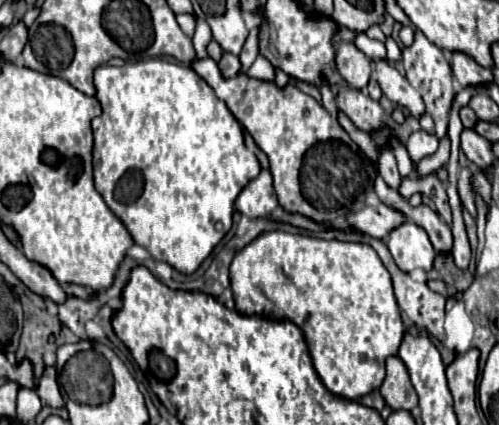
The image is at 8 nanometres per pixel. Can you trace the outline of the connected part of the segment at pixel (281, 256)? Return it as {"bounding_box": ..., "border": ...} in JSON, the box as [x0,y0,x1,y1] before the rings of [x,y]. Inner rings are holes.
{"bounding_box":[231,231,403,401],"border":[[[267,231],[245,245],[231,261],[231,289],[235,309],[239,313],[267,313],[269,319],[295,323],[309,345],[313,367],[323,385],[339,397],[357,401],[383,383],[385,359],[397,353],[403,339],[403,321],[399,315],[389,271],[381,265],[377,253],[365,243],[349,243],[337,239],[315,239],[301,233]],[[347,335],[353,337],[351,351],[347,349]]]}

